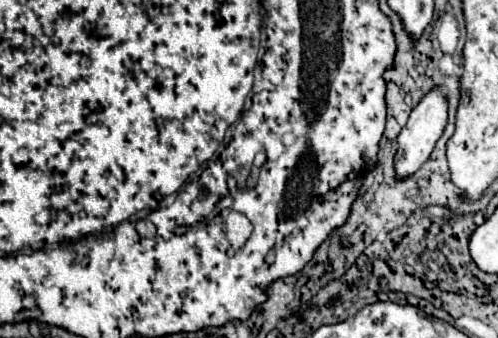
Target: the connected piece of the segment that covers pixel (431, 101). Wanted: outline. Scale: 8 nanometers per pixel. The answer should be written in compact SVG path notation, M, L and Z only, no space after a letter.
M431 90L411 112L409 122L397 136L397 152L395 152L395 178L403 180L411 174L415 174L425 160L431 156L435 142L443 134L447 124L447 98L439 94L439 90Z

